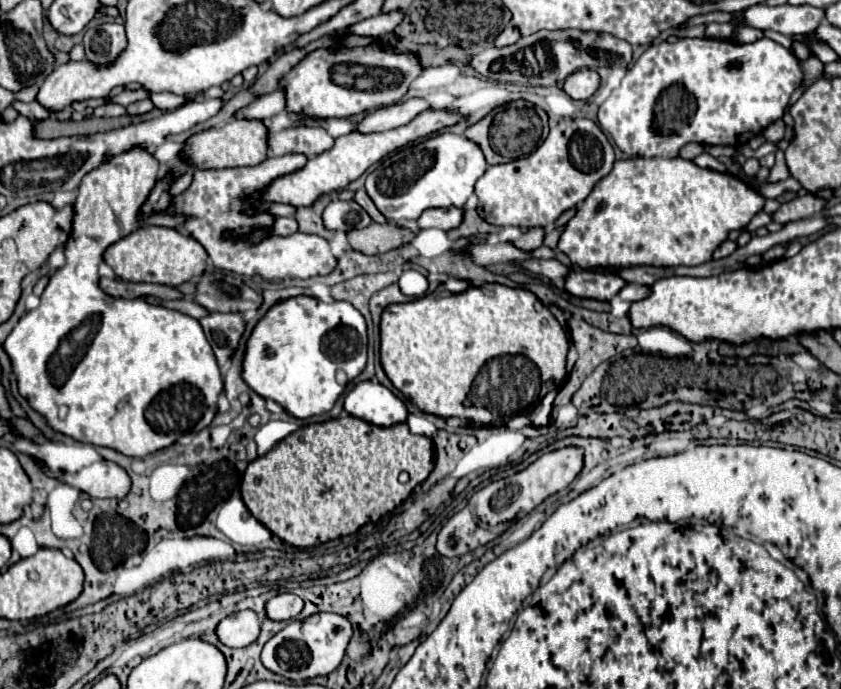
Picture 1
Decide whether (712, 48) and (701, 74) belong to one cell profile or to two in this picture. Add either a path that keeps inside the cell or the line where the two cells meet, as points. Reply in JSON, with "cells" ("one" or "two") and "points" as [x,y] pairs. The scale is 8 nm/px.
{"cells":"one","points":[[701,55]]}

